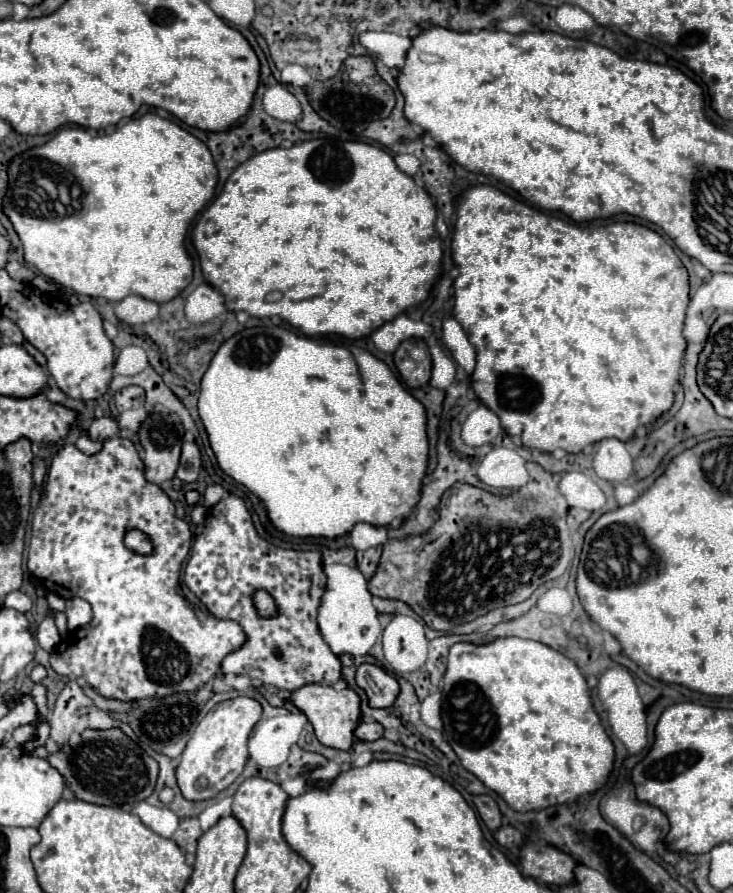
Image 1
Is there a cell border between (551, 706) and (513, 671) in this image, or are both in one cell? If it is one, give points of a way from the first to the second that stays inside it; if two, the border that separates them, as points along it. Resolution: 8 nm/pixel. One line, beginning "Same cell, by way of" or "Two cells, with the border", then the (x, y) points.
Same cell, by way of (523, 686)

